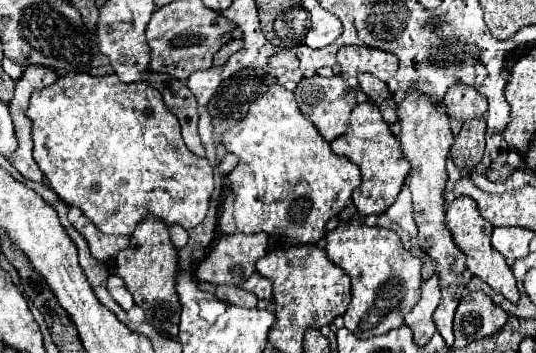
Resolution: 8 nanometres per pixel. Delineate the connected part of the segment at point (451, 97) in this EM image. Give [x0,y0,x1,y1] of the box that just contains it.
[443,83,487,121]

